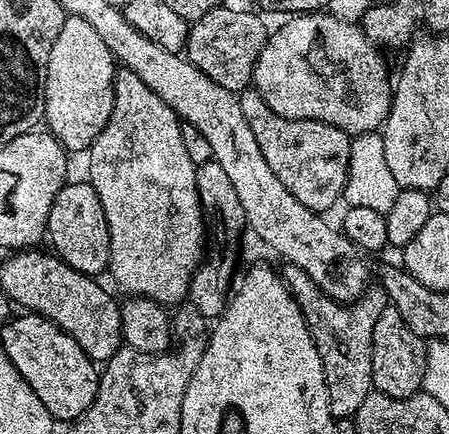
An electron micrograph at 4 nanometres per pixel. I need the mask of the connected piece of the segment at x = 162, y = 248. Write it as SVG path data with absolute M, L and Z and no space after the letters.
M122 67L114 75L112 115L88 150L91 161L88 180L96 195L100 195L100 207L104 207L104 219L108 223L109 276L114 276L123 294L147 297L163 307L177 306L187 300L190 280L204 257L204 214L196 191L196 166L184 148L182 127L183 122L178 120L172 107L140 75Z

